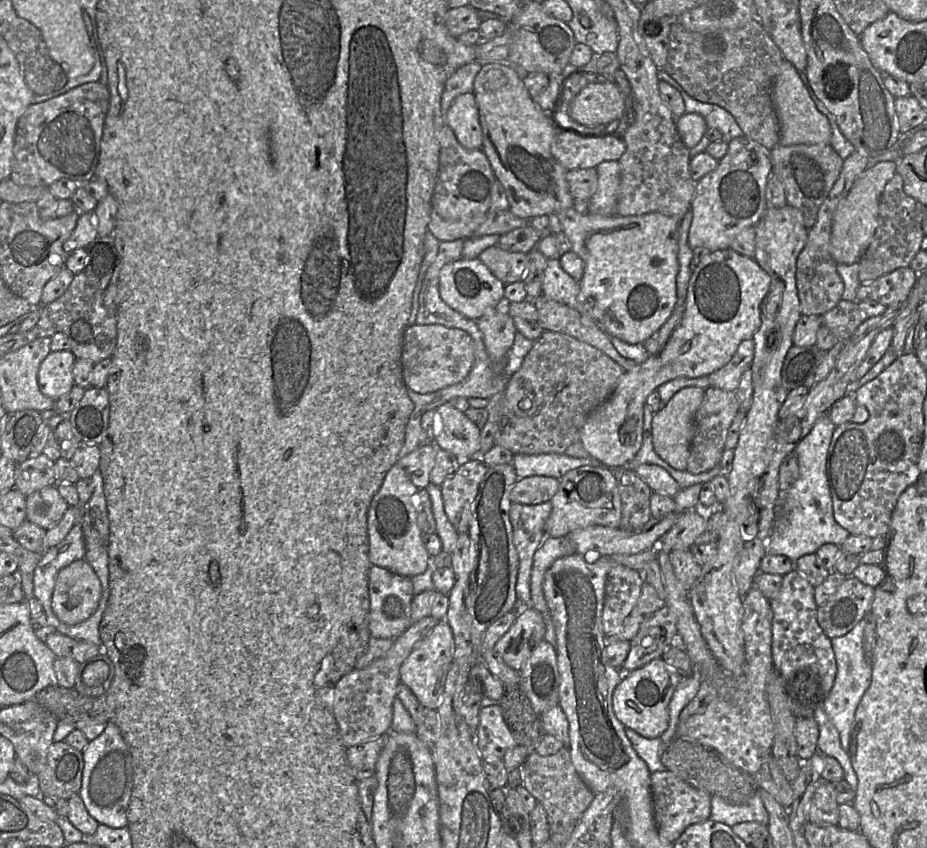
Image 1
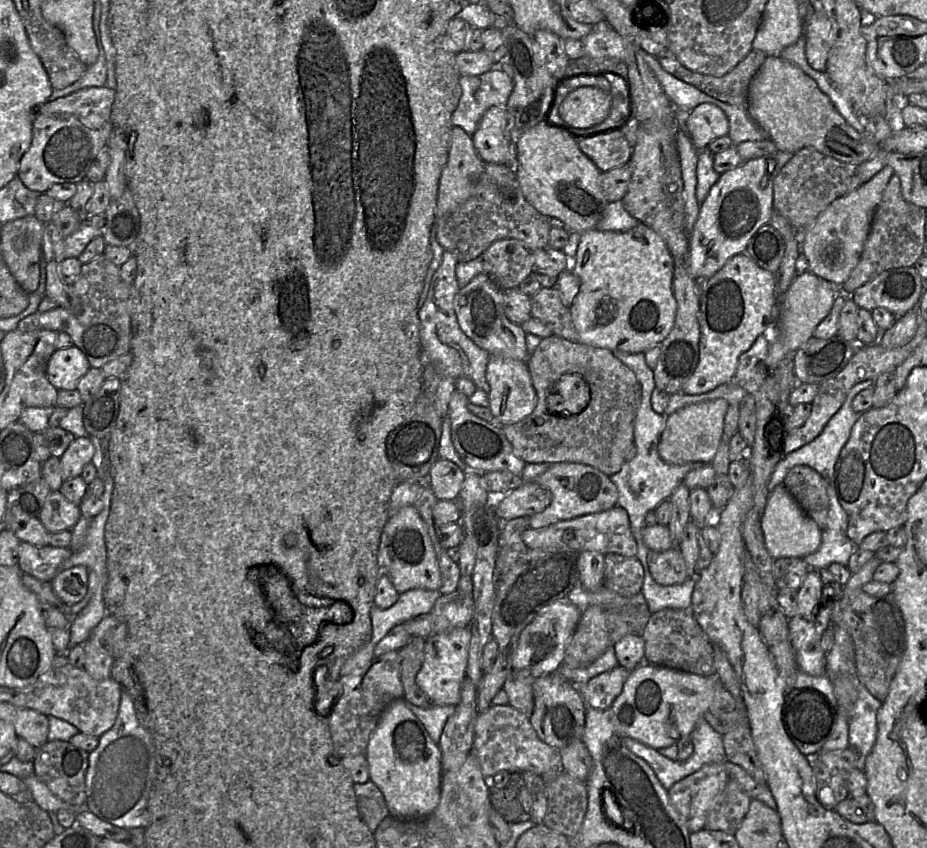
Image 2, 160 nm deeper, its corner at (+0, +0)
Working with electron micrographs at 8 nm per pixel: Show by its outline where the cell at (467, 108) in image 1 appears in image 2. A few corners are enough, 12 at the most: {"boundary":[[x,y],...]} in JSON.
{"boundary":[[506,107],[486,111],[471,137],[482,161],[513,167],[521,130]]}

